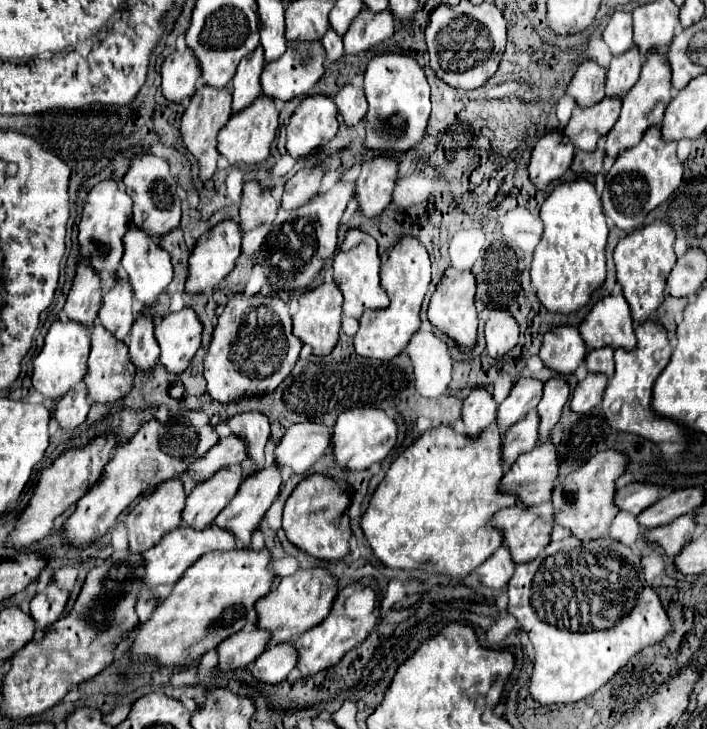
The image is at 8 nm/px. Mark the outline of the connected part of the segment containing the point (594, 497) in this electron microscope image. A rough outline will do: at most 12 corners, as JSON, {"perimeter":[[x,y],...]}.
{"perimeter":[[607,449],[553,493],[555,523],[581,539],[609,535],[615,483],[629,457]]}

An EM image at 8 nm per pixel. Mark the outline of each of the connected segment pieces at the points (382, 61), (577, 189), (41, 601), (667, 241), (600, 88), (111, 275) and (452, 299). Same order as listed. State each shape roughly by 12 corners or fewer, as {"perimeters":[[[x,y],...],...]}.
{"perimeters":[[[405,53],[365,71],[365,147],[413,149],[431,113],[429,83]],[[593,183],[541,205],[533,289],[549,311],[585,307],[605,281],[609,229]],[[55,581],[31,599],[31,617],[39,627],[57,621],[69,593]],[[657,219],[615,247],[635,323],[663,301],[673,227]],[[593,59],[579,63],[567,93],[581,107],[605,97],[605,71]],[[113,179],[87,193],[81,255],[105,285],[117,277],[131,199]],[[447,267],[431,295],[431,325],[463,351],[477,341],[475,275]]]}

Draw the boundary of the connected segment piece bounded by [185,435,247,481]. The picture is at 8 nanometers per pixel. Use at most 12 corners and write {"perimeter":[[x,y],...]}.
{"perimeter":[[219,439],[185,475],[205,481],[215,471],[247,459],[247,441]]}

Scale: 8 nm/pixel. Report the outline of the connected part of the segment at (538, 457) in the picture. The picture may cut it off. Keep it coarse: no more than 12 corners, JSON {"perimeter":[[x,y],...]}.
{"perimeter":[[541,443],[511,465],[503,493],[529,507],[551,501],[555,445]]}

